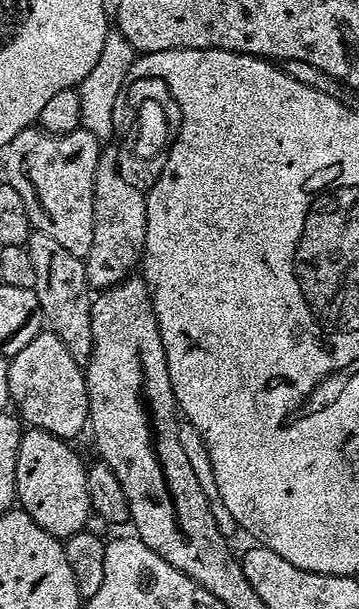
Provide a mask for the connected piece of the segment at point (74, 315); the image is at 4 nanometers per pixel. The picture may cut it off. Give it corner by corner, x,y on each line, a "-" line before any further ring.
32,230
26,244
29,257
33,257
33,274
37,277
35,292
37,301
41,301
41,313
44,324
69,349
69,353
80,364
86,364
93,349
91,326
91,303
93,288
87,281
87,264
73,257
69,249
49,237
49,233

